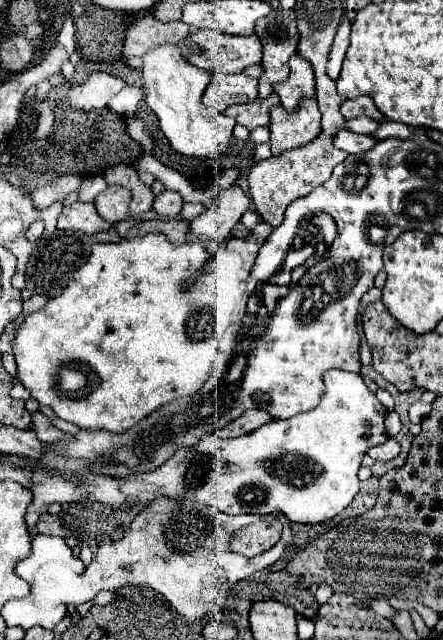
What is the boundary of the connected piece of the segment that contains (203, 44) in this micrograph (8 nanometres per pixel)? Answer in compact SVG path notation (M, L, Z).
M198 30L186 38L184 54L198 68L206 68L212 72L224 72L224 74L240 74L244 68L252 64L260 64L262 44L258 36L230 36L218 30Z

